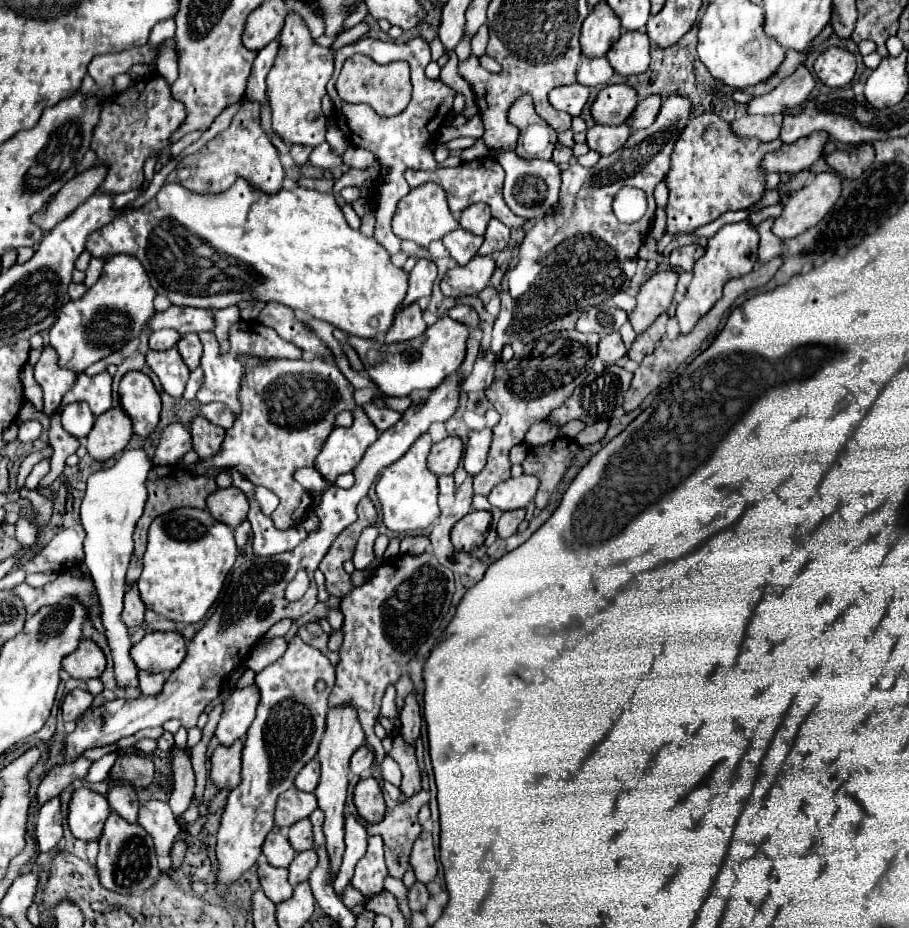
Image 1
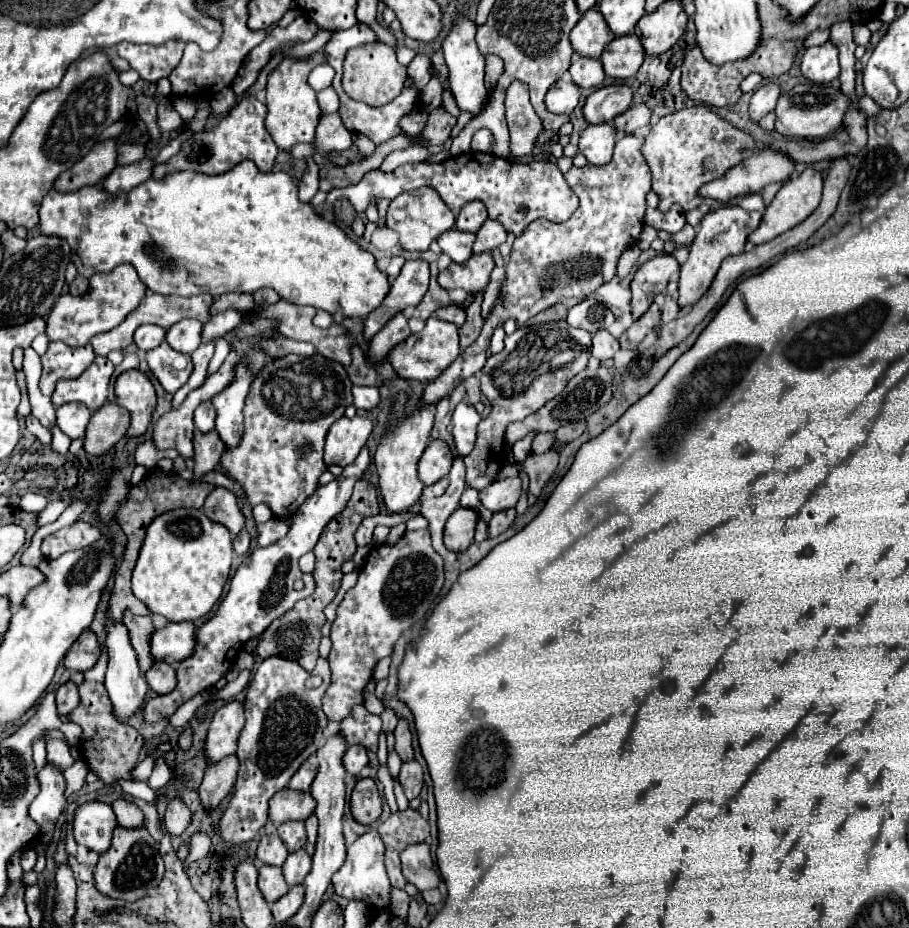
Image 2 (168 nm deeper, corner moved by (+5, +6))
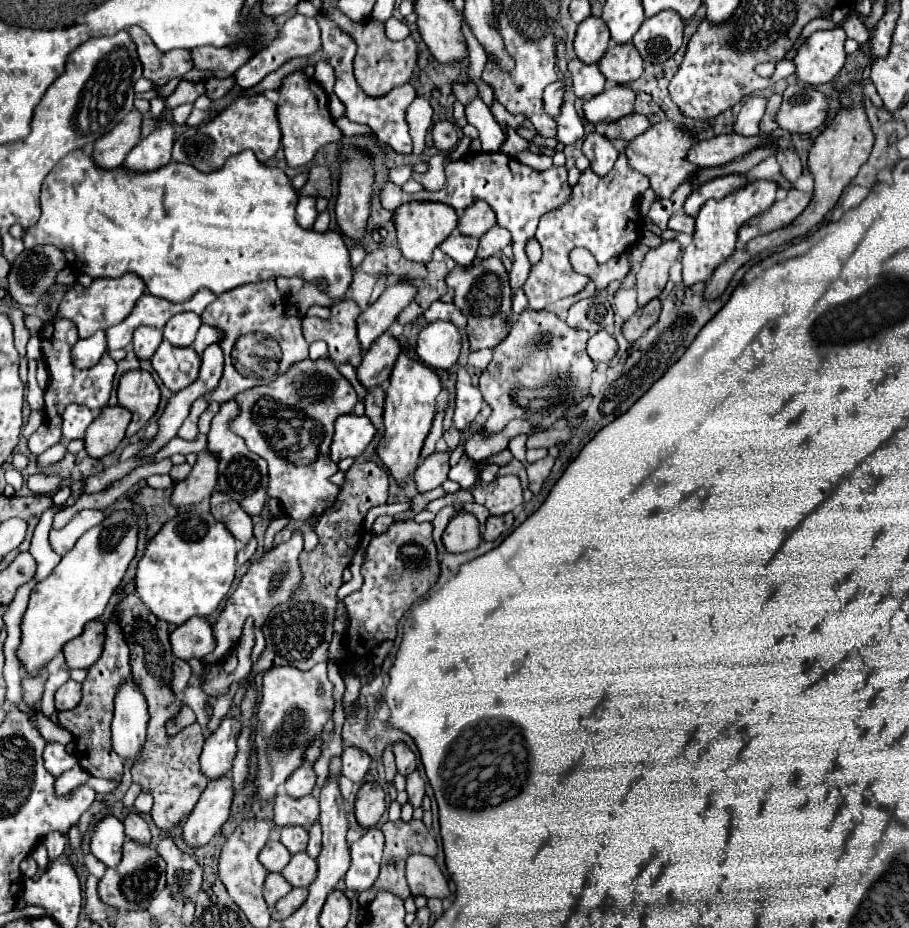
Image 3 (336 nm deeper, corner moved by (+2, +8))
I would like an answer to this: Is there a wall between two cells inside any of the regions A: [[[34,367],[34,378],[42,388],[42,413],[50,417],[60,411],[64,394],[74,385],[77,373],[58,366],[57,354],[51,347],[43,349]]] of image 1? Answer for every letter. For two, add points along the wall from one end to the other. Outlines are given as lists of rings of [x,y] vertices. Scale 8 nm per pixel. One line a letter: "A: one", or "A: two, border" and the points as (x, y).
A: one

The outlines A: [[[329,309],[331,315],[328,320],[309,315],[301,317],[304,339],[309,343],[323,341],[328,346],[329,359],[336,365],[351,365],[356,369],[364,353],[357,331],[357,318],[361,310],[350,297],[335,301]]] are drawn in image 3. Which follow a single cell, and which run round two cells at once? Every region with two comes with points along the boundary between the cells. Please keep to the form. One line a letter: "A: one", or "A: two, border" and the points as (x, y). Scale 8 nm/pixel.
A: one

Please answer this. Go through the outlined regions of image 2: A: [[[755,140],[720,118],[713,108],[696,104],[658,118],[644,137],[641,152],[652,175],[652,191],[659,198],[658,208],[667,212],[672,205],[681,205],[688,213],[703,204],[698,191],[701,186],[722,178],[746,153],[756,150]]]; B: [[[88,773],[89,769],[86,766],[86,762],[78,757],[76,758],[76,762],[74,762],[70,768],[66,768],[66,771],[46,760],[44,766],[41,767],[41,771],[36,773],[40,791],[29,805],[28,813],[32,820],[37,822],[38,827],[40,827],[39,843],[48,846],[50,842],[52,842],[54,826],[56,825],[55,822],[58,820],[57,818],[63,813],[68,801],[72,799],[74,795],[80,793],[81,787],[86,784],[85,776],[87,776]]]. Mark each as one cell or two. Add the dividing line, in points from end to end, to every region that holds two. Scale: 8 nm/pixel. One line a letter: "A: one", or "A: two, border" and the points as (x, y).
A: one
B: two, border (65, 771), (65, 788), (63, 793), (68, 800)

